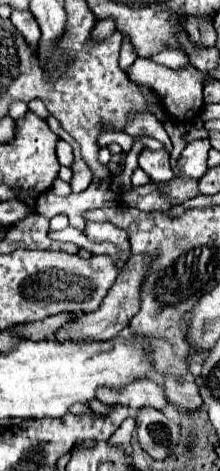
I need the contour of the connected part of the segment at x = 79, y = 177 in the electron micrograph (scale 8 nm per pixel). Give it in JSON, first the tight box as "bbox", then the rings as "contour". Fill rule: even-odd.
{"bbox":[70,156,92,192],"contour":[[[74,156],[74,166],[72,166],[74,178],[70,182],[72,192],[82,192],[90,186],[92,182],[92,170],[88,168],[88,164],[82,160],[82,156]]]}

